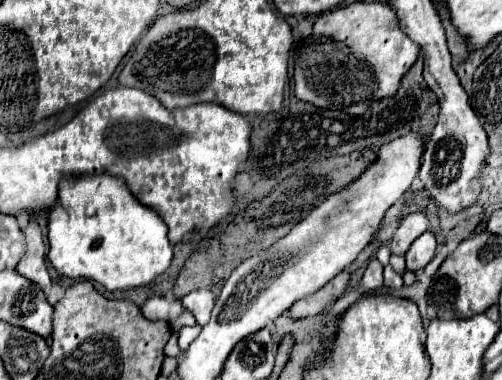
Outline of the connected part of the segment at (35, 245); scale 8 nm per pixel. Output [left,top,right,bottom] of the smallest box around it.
[16,220,52,294]

